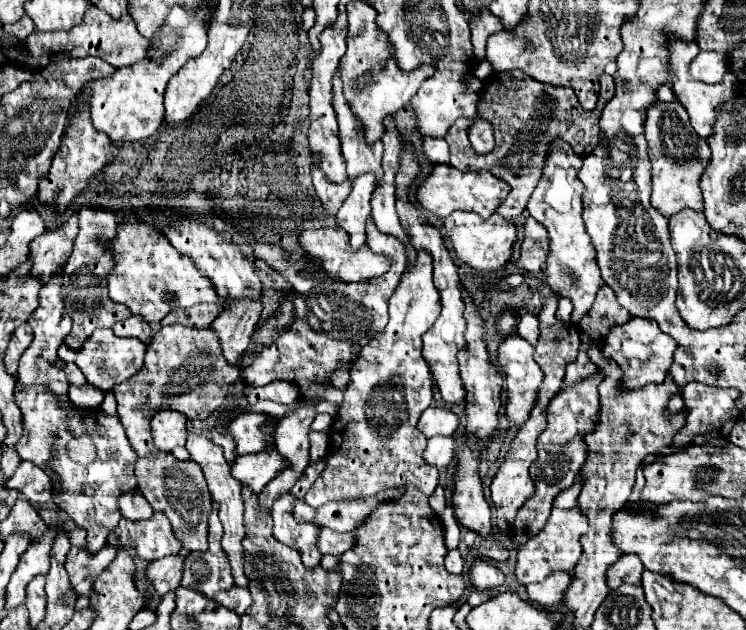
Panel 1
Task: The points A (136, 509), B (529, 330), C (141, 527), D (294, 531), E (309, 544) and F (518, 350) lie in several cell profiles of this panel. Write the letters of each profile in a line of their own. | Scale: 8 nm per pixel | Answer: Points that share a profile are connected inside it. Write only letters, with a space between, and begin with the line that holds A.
A
B
C
D E
F

